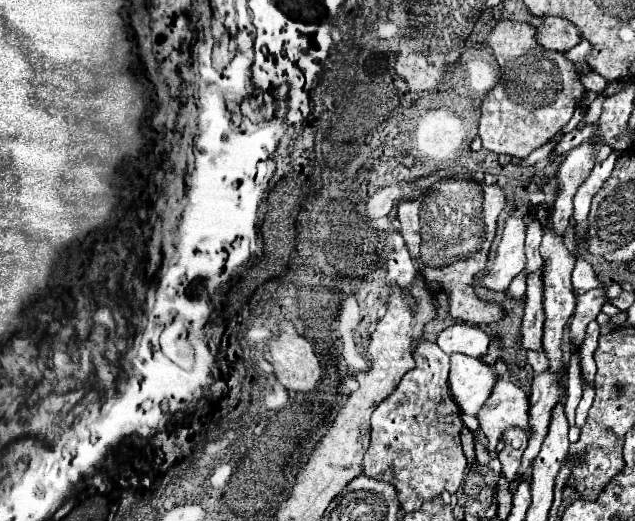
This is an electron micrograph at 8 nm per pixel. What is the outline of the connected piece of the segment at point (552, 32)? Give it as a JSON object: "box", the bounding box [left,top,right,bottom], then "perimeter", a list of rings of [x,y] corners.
{"box":[536,16,580,50],"perimeter":[[[540,16],[540,24],[536,26],[536,42],[548,50],[570,50],[580,42],[580,36],[572,24],[564,18],[556,16]]]}

